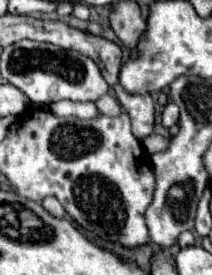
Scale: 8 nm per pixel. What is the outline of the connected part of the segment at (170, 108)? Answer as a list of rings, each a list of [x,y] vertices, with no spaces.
[[[167,102],[167,106],[163,108],[161,124],[163,124],[163,126],[167,126],[167,128],[171,128],[171,126],[175,126],[175,124],[177,124],[177,120],[179,120],[179,108],[177,108],[173,102]]]

